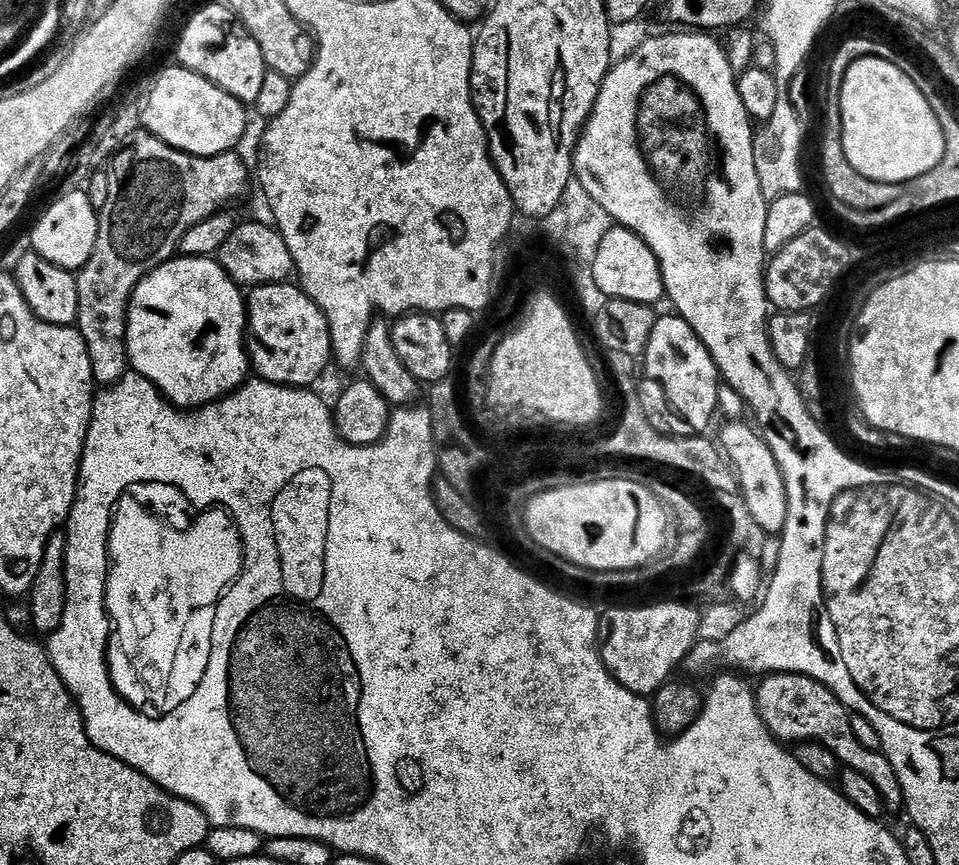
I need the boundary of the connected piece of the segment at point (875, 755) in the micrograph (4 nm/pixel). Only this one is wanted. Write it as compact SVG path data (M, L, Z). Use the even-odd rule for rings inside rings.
M774 672L763 677L760 685L756 684L757 712L768 732L777 741L785 745L800 744L803 740L813 740L824 748L836 752L836 756L845 765L845 769L861 772L878 790L884 799L885 809L889 813L904 808L902 786L898 782L898 774L894 774L894 766L890 766L883 751L872 751L862 746L851 729L851 715L825 684L819 684L814 678L803 676L797 672Z

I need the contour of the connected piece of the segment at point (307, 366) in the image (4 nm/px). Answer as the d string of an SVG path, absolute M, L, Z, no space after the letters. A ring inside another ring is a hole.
M292 282L253 287L247 293L246 307L246 347L255 375L290 388L315 385L312 383L327 370L328 360L330 364L333 359L332 335L320 307Z

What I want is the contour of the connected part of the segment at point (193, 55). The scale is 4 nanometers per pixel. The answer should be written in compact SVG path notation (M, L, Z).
M227 3L208 4L189 18L188 25L180 32L176 56L181 68L197 72L235 99L252 96L256 100L262 90L262 78L266 71L262 50L244 29L244 25L236 19Z

